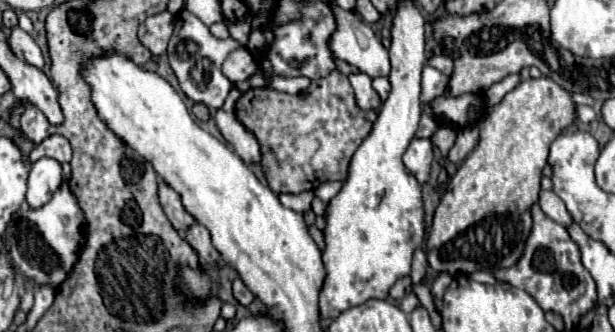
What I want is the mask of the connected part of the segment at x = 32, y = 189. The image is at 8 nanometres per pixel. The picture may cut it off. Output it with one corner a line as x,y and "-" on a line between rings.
48,156
36,160
28,176
28,192
26,192
28,204
32,208
44,206
52,198
52,194
60,188
60,184
62,184
60,162

